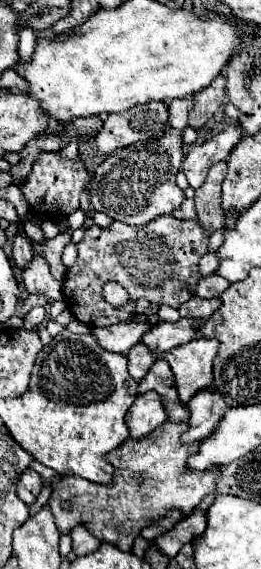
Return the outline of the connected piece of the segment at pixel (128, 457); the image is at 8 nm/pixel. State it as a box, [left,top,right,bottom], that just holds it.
[47,420,219,552]

